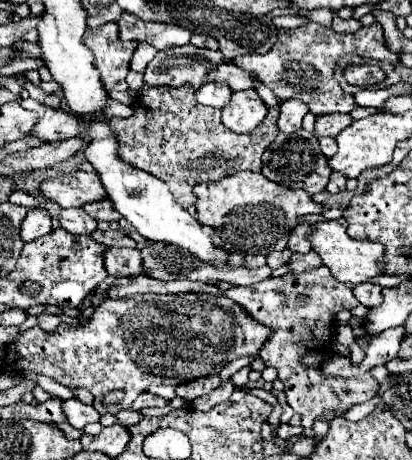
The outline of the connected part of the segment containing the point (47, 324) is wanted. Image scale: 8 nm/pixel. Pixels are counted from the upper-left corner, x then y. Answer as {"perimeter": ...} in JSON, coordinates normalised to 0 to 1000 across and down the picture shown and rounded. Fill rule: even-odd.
{"perimeter":[[[97,683],[92,687],[92,704],[107,722],[136,722],[136,713],[146,709],[146,691],[126,687],[126,683]]]}

